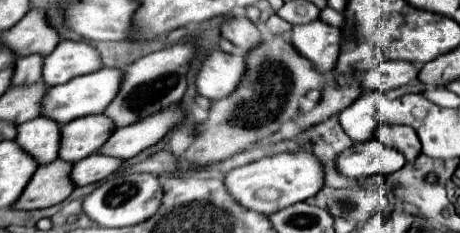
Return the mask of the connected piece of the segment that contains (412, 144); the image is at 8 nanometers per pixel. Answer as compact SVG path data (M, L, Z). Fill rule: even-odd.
M382 121L378 125L378 129L376 129L376 137L386 147L398 149L408 161L412 161L412 159L416 159L420 155L418 135L414 135L412 127L406 127L406 125L388 125L386 121Z

